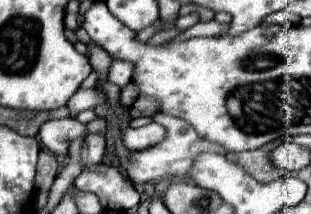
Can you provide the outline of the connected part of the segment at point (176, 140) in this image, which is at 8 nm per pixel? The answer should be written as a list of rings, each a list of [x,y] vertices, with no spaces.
[[[159,112],[159,114],[153,116],[153,120],[159,122],[161,126],[165,126],[165,130],[167,130],[165,138],[155,146],[149,146],[145,150],[131,150],[127,158],[119,158],[119,164],[127,172],[127,178],[133,180],[135,184],[149,182],[149,180],[159,180],[165,174],[173,174],[175,178],[183,178],[183,176],[187,176],[187,172],[191,168],[193,156],[197,156],[199,152],[205,152],[205,150],[209,152],[211,150],[211,152],[225,154],[225,150],[221,150],[221,148],[217,148],[213,144],[205,144],[205,140],[199,140],[197,132],[193,132],[193,128],[185,120],[181,120],[177,116],[169,116],[169,114]]]

